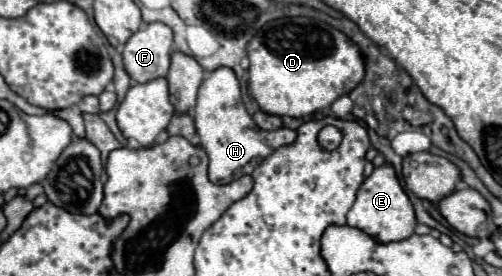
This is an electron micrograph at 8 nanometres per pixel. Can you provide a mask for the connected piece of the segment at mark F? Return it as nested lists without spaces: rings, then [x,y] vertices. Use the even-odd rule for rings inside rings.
[[[160,21],[144,23],[124,43],[124,69],[138,83],[164,77],[170,67],[170,51],[172,29]]]

